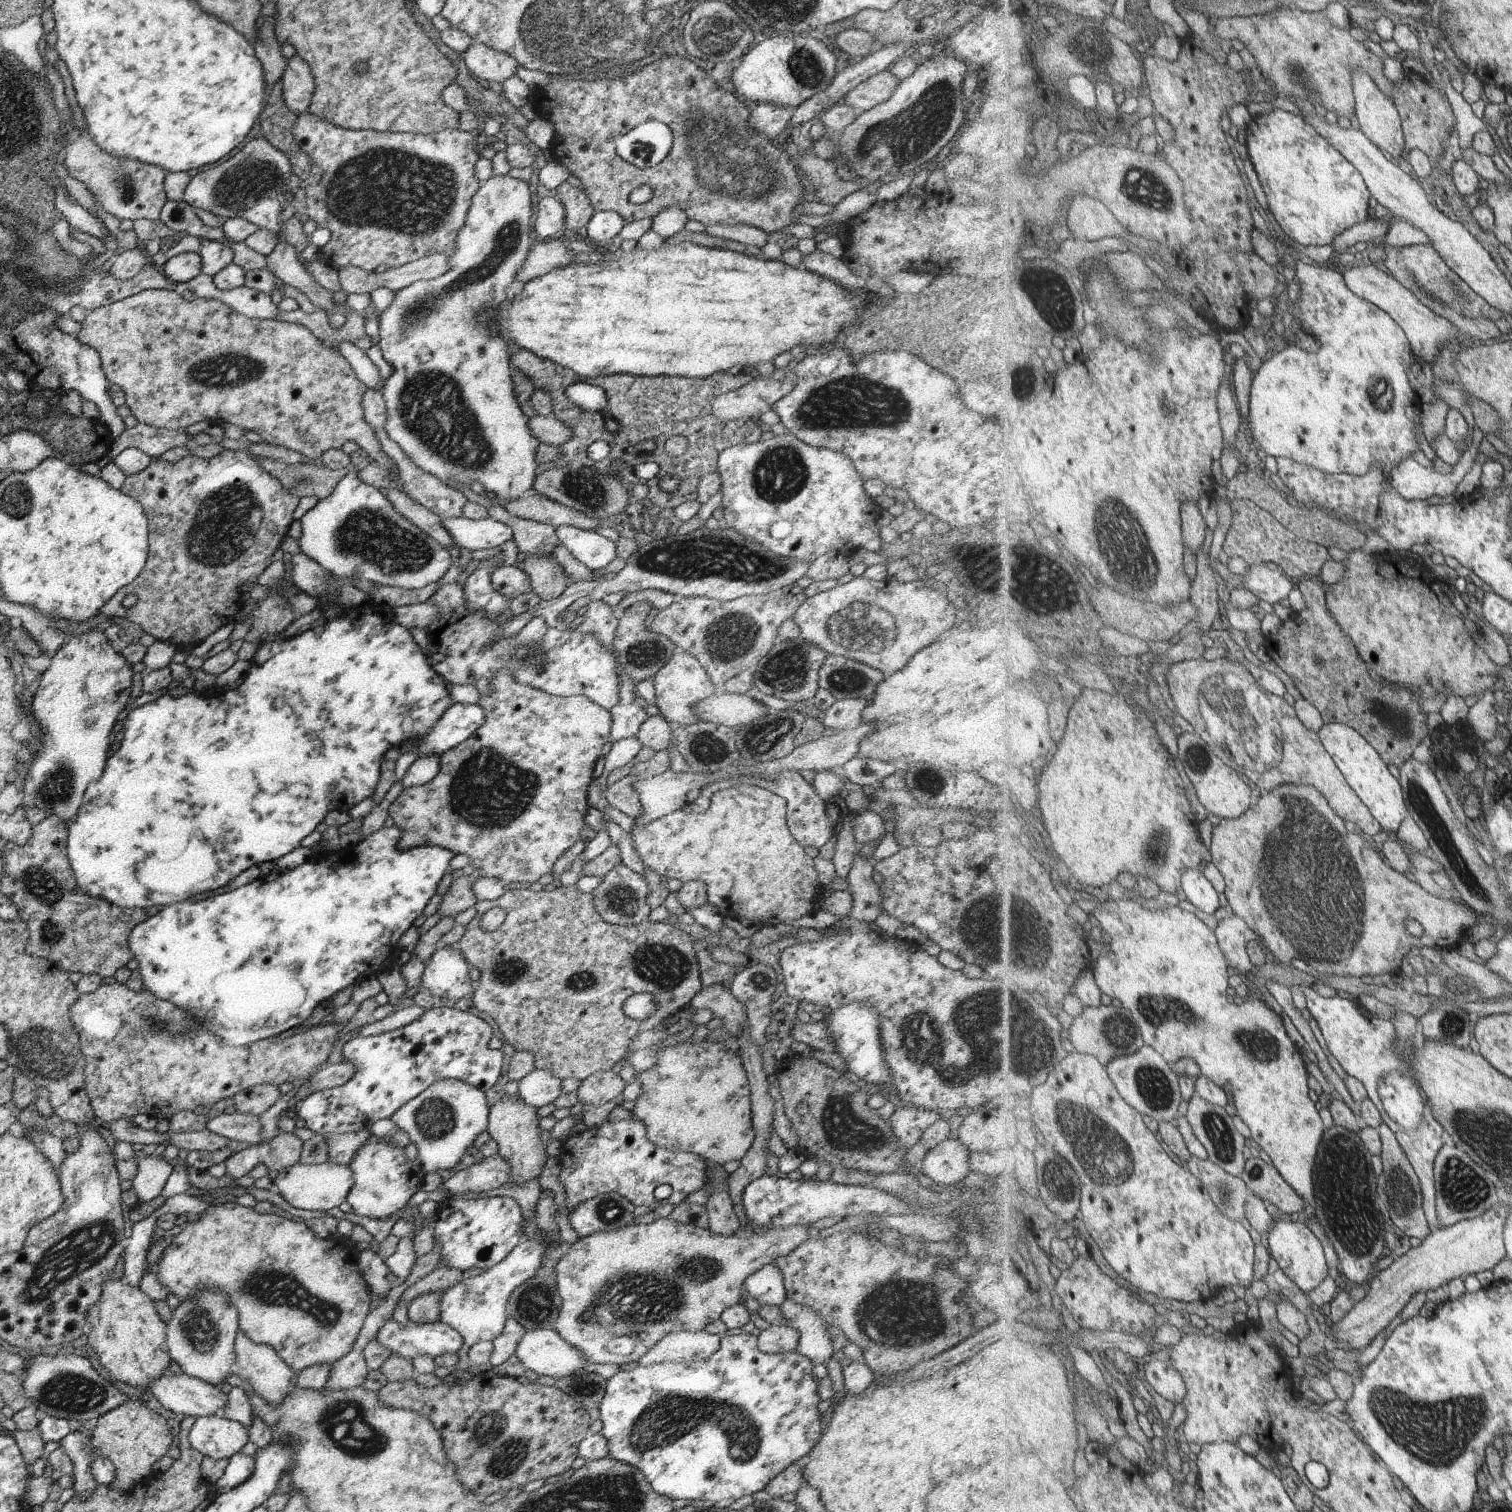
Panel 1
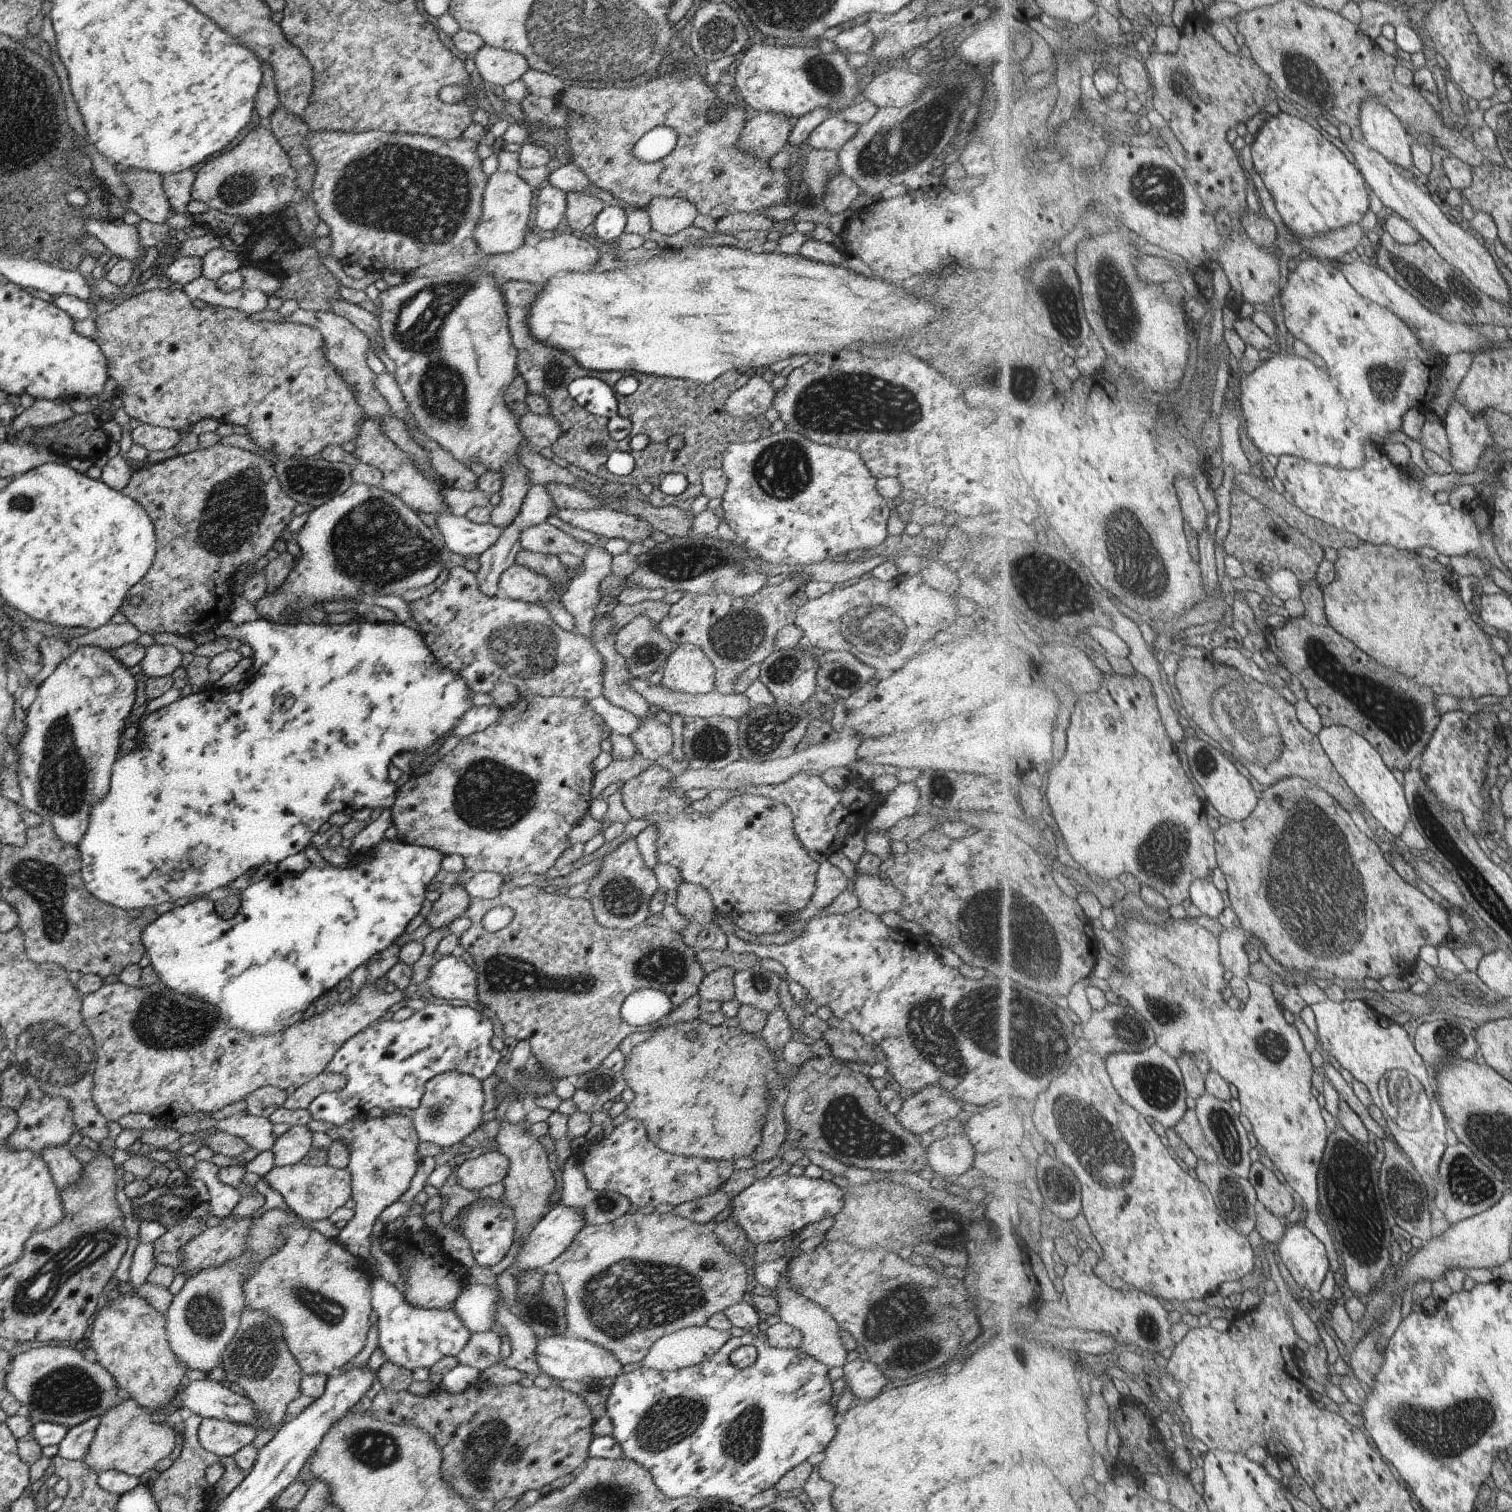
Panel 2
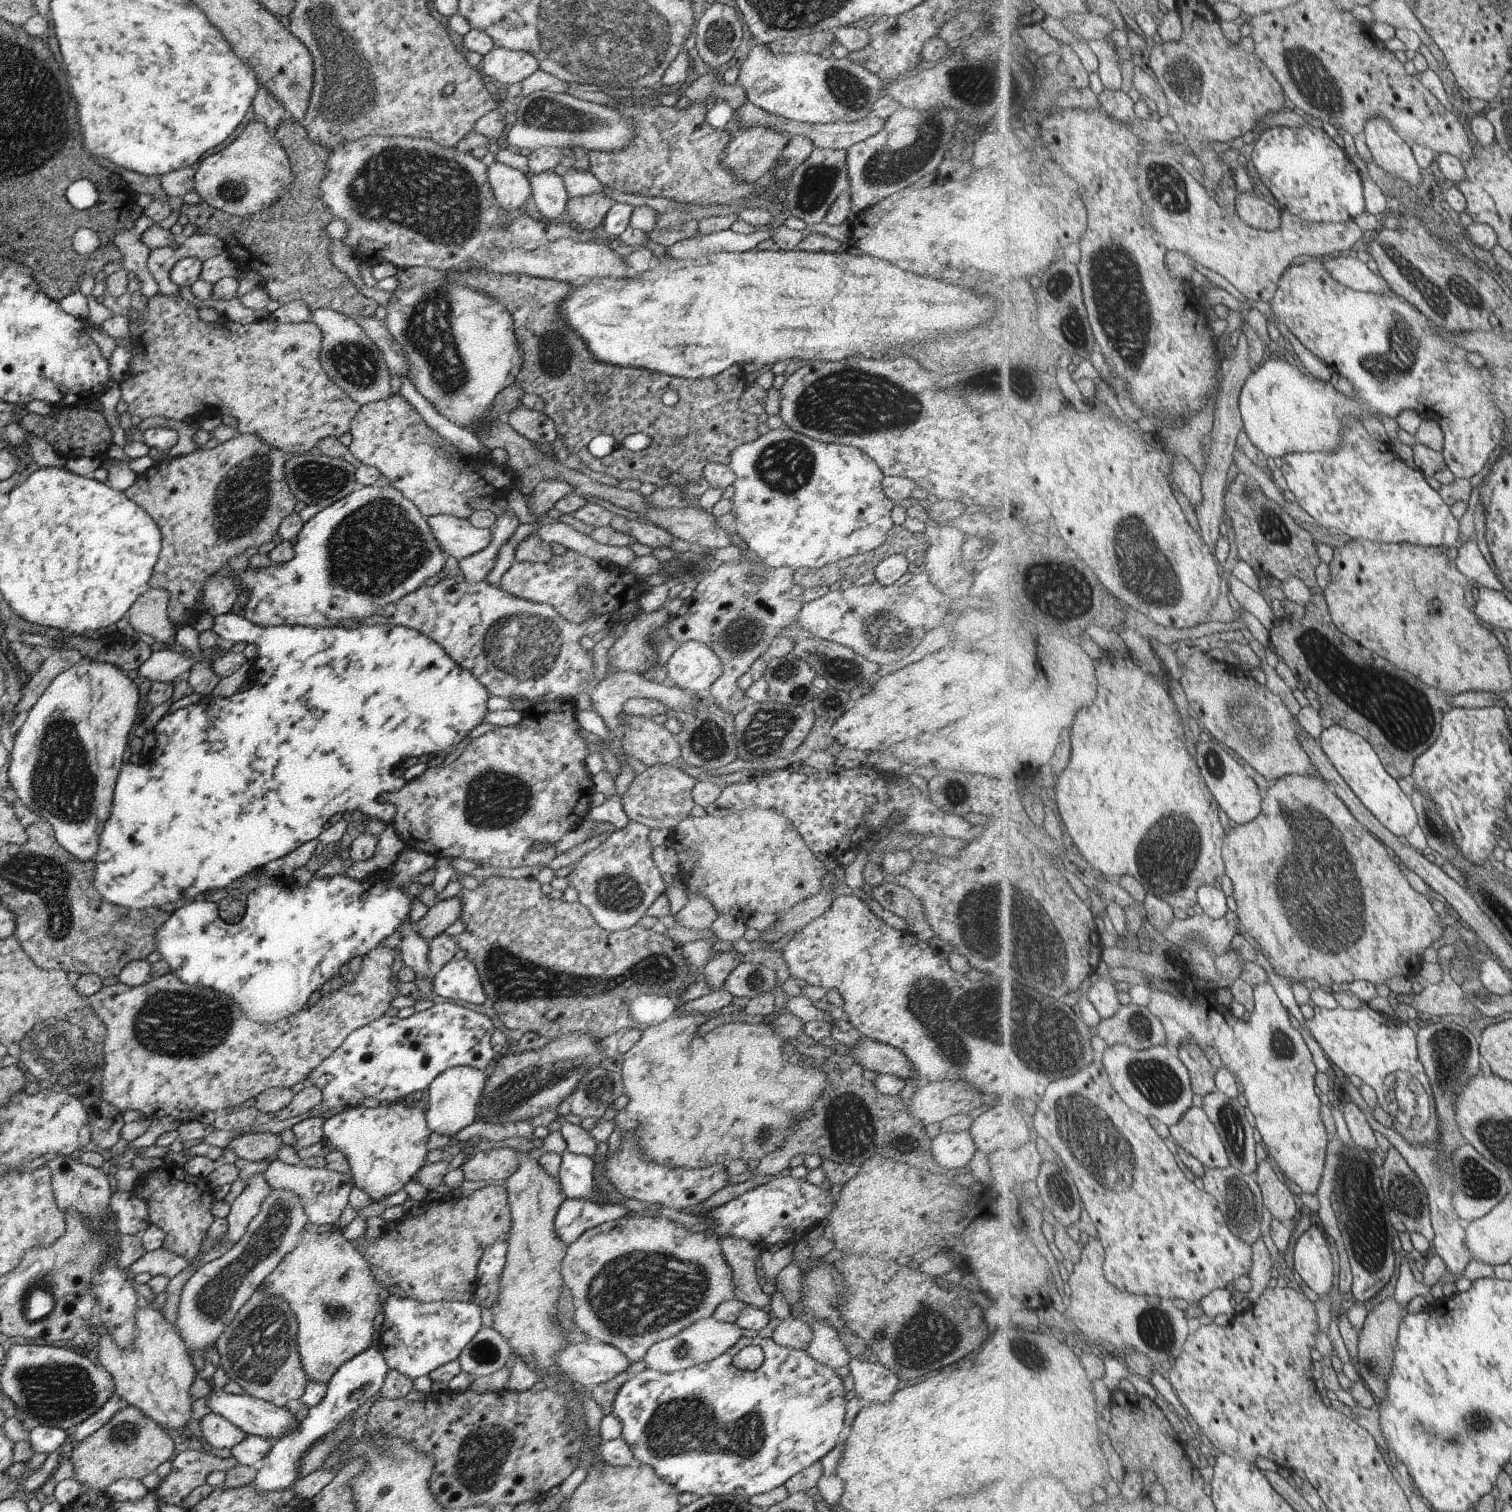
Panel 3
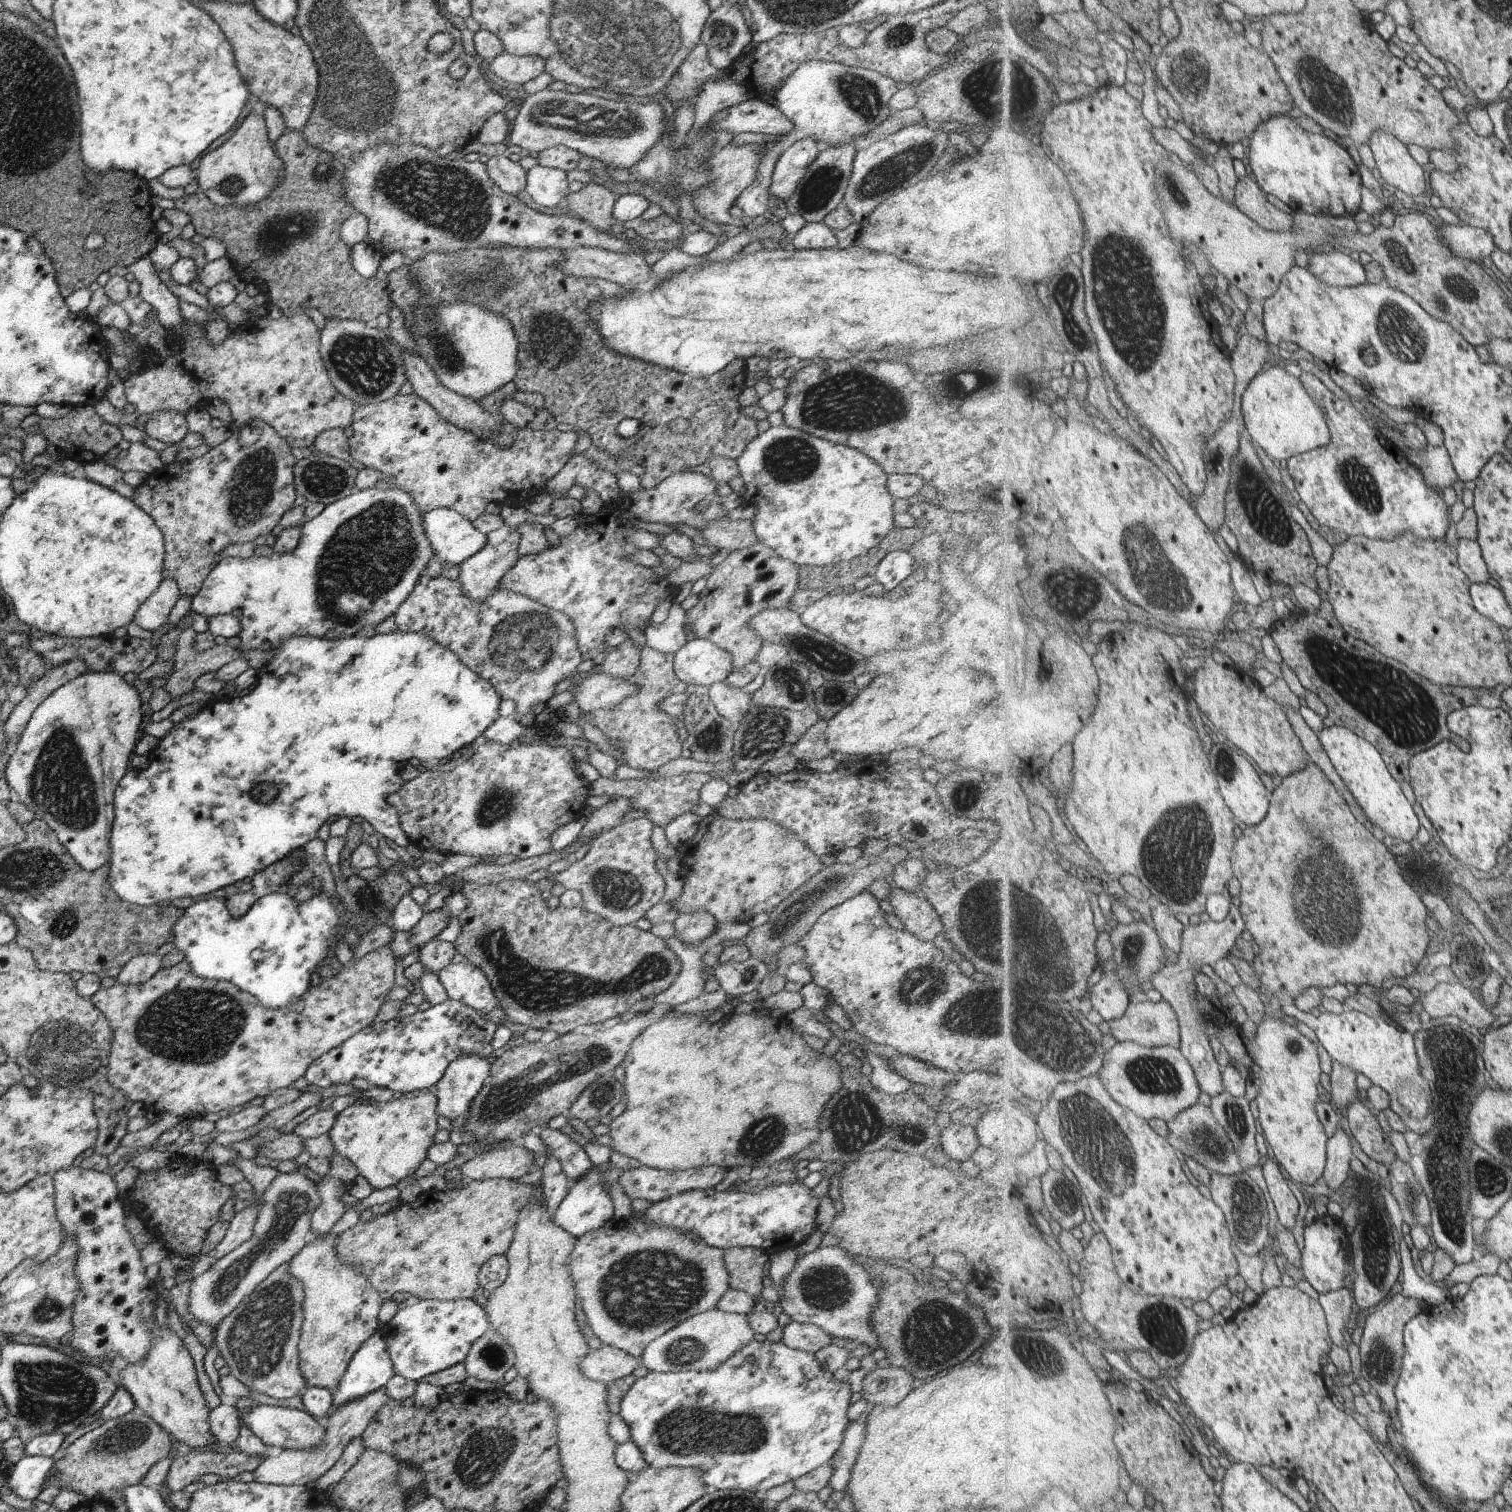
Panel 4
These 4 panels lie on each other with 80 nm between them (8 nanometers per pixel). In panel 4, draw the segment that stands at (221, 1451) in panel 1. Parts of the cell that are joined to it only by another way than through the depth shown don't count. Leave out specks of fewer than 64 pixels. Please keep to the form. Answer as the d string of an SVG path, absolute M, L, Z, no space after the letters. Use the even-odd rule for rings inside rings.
M219 1403L209 1411L207 1422L218 1447L231 1448L241 1425L235 1405Z

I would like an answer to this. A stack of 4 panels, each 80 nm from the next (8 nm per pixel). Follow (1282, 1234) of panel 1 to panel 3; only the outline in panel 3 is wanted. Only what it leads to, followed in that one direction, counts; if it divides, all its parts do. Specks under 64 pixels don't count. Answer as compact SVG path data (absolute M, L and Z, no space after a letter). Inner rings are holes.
M1310 1227L1299 1237L1293 1248L1293 1260L1293 1269L1318 1296L1331 1290L1335 1266L1323 1229Z

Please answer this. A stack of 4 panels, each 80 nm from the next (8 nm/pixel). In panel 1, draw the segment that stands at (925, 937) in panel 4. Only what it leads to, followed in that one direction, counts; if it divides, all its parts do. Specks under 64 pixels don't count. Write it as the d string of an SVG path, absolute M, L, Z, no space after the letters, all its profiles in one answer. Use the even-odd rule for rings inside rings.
M858 854L854 856L853 865L849 870L846 882L852 894L850 917L858 921L872 922L881 914L882 894L877 883L871 883L870 866Z

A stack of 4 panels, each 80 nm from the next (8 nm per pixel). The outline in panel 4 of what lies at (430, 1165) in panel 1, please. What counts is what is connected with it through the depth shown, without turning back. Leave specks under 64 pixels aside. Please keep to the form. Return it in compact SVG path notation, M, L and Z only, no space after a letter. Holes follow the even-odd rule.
M467 1053L452 1060L433 1088L434 1095L436 1096L438 1123L441 1124L441 1119L444 1117L447 1117L450 1122L454 1118L457 1118L457 1116L465 1117L469 1103L474 1099L477 1092L479 1092L485 1080L489 1078L489 1073L490 1063L487 1061L487 1058L480 1057L475 1053Z

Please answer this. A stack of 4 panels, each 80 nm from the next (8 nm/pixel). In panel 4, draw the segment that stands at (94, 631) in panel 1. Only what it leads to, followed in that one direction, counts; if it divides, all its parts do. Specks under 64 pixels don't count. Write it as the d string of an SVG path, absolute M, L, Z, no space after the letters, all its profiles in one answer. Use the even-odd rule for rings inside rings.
M85 670L83 675L56 688L37 705L18 738L15 752L6 763L5 780L12 796L33 812L36 822L47 825L74 862L89 872L108 862L113 792L130 768L133 747L142 736L139 706L139 695L122 676Z

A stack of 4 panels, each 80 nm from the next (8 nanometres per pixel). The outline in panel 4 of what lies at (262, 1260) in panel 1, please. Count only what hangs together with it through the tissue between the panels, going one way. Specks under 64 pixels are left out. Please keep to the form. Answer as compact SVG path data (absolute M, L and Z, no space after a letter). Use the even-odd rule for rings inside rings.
M330 1232L327 1238L319 1242L309 1242L291 1258L290 1272L301 1284L302 1293L302 1321L298 1338L298 1369L307 1386L321 1387L333 1392L338 1387L349 1361L356 1353L362 1342L374 1333L378 1320L377 1311L381 1308L381 1297L377 1291L366 1282L358 1267L341 1263L334 1249L336 1236Z

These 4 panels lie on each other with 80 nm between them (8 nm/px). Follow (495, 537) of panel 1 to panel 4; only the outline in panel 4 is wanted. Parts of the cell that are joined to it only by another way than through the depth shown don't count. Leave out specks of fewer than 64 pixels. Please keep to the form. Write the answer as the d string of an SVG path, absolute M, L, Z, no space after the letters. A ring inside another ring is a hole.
M450 508L428 510L421 514L420 521L432 554L440 563L460 565L481 550L487 540L471 522Z

